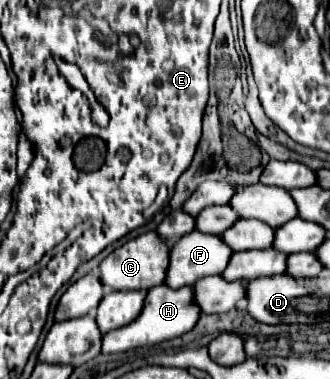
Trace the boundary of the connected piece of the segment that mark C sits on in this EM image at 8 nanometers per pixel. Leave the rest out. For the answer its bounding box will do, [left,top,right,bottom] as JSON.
[100,232,170,290]

